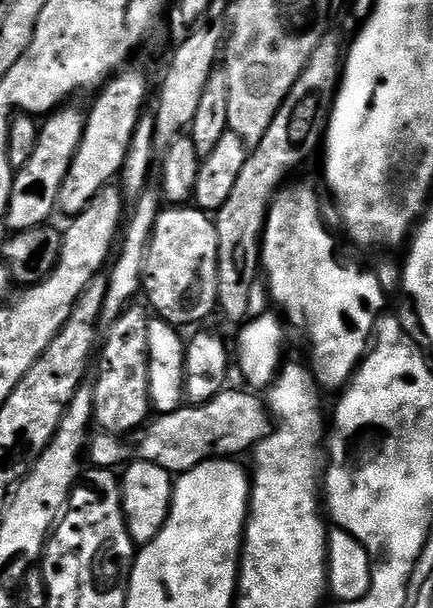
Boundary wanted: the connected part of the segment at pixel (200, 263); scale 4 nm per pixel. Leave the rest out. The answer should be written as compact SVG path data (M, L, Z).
M185 205L168 207L161 210L154 224L153 239L150 241L149 251L146 252L146 259L143 265L143 292L145 297L147 296L150 299L151 305L157 310L156 313L162 319L175 326L183 327L182 325L188 323L198 323L204 320L212 311L215 312L217 308L219 239L216 236L214 222L215 220L205 210Z

